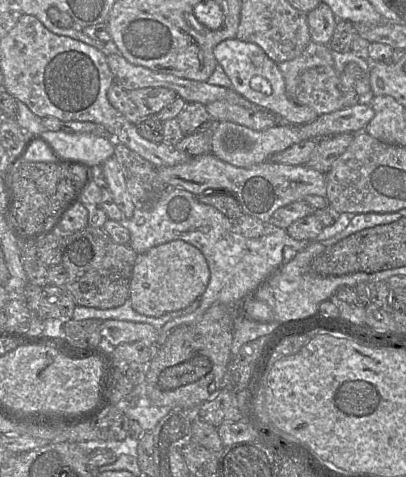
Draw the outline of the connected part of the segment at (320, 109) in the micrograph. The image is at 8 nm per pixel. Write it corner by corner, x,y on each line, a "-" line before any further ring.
332,66
304,71
295,93
295,103
311,108
319,116
351,107
344,106
344,96
339,90
339,76

